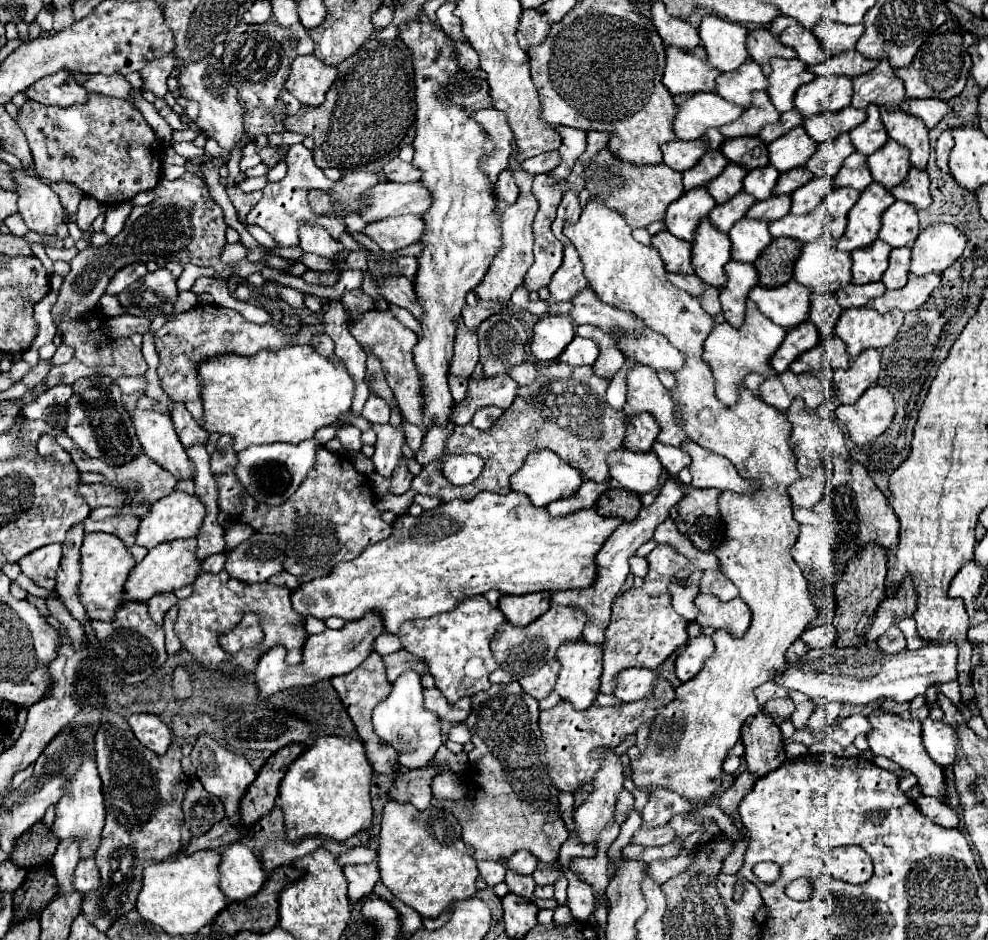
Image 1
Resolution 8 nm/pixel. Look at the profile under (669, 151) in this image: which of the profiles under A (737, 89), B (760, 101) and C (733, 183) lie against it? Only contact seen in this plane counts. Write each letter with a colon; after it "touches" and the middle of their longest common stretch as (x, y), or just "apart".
A: apart
B: touches (720, 133)
C: apart

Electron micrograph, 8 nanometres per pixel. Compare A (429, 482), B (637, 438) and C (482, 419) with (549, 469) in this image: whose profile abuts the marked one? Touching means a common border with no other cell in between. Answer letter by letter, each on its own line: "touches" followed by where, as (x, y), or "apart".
A: touches (553, 453)
B: apart
C: apart

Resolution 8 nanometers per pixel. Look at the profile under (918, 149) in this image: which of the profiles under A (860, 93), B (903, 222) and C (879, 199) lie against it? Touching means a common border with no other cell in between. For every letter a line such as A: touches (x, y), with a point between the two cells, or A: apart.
A: touches (889, 110)
B: apart
C: apart

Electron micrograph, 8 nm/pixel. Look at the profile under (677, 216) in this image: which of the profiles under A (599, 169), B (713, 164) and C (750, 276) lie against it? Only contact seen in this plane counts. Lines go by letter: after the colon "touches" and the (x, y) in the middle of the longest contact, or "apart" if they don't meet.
A: touches (671, 203)
B: touches (695, 188)
C: apart

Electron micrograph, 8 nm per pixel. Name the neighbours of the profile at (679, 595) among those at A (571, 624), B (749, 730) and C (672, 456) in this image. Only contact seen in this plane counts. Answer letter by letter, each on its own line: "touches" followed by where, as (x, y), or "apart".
A: apart
B: apart
C: apart

